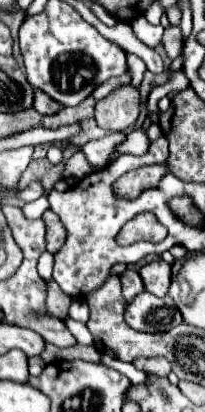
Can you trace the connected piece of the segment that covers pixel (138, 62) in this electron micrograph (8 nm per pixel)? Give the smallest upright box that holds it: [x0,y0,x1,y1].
[127,57,146,89]

